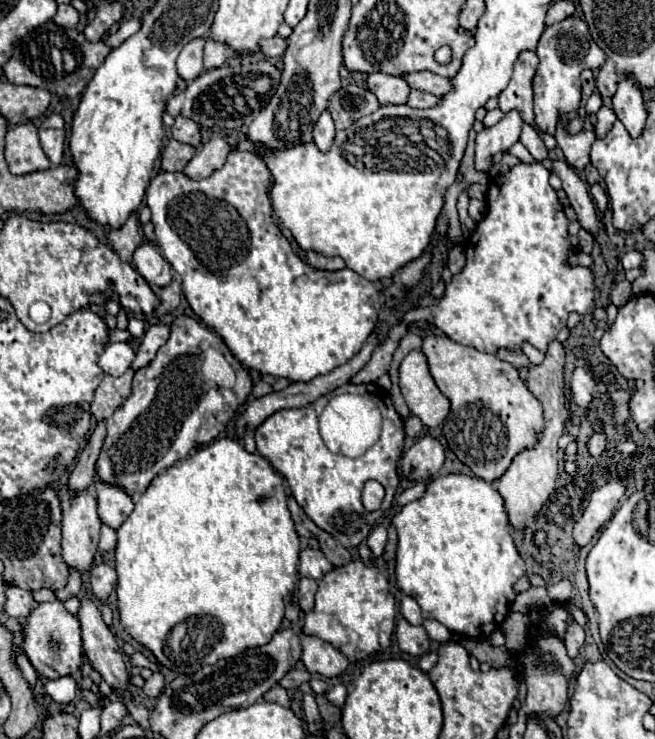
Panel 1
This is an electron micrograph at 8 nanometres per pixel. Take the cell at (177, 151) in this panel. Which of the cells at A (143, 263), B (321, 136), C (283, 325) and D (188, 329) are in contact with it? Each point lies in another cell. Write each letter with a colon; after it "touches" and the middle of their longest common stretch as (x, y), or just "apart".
A: apart
B: apart
C: touches (170, 171)
D: apart

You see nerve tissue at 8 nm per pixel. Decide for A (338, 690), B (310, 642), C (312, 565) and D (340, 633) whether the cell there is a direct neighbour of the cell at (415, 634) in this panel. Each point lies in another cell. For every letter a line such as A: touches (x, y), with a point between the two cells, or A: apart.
A: apart
B: apart
C: apart
D: touches (395, 628)

